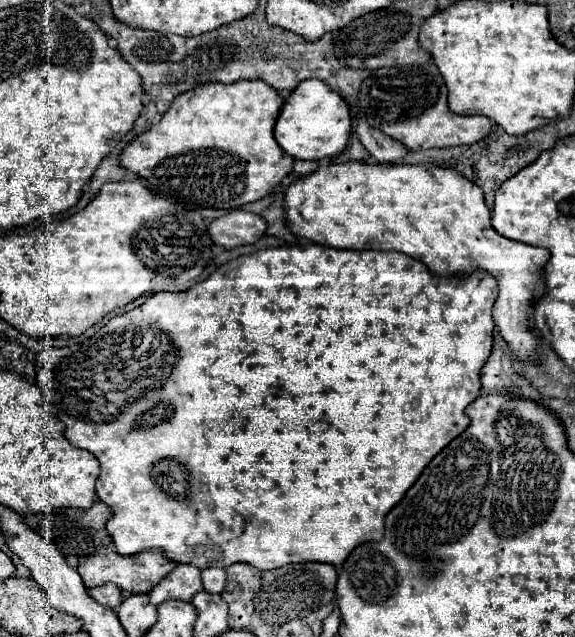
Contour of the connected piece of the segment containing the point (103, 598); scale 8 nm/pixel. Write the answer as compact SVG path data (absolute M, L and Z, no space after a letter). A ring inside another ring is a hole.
M115 585L93 587L93 589L89 589L89 595L91 595L97 603L107 605L107 607L111 607L111 609L117 609L117 607L121 605L121 601L123 601L121 591L119 591L119 587L115 587Z

